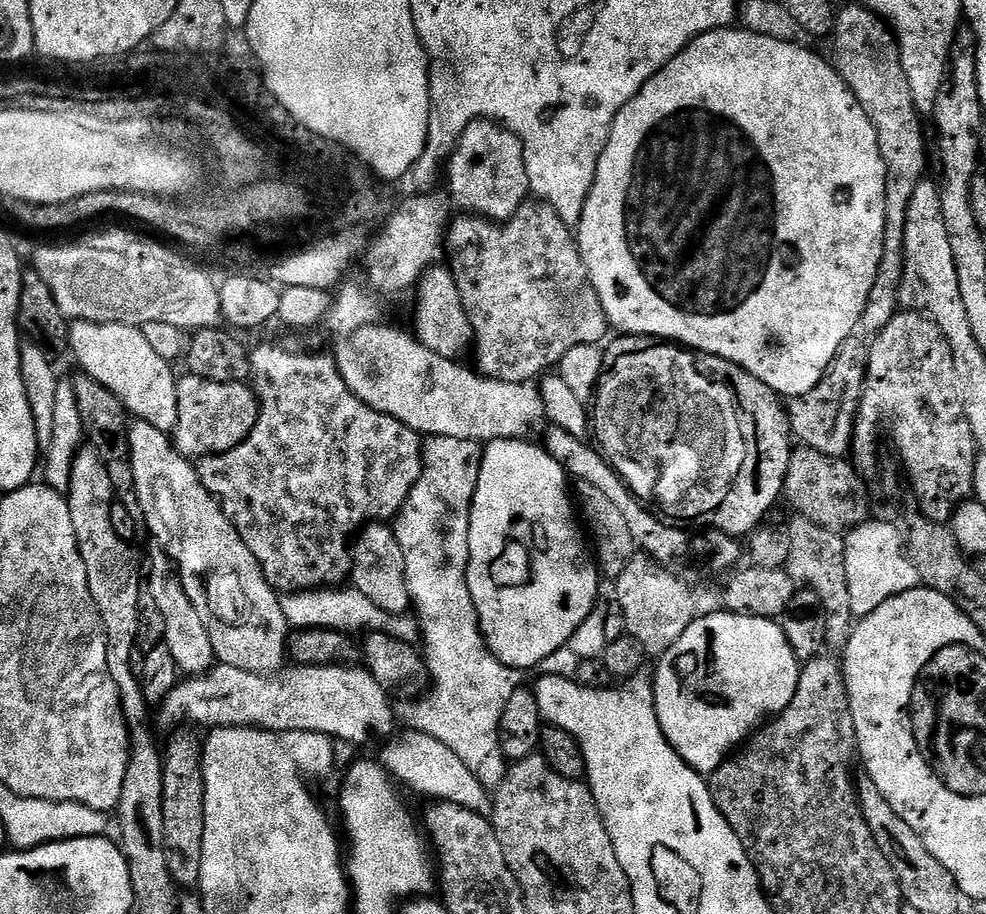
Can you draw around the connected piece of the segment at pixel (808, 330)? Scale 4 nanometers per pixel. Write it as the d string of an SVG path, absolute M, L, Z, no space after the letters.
M736 26L719 28L716 32L703 32L696 39L689 40L688 45L661 72L655 72L644 83L639 94L630 102L626 102L626 106L622 106L622 110L614 118L612 128L608 132L608 141L598 158L596 177L592 188L588 191L587 198L584 199L584 209L578 221L580 229L575 229L574 232L576 246L580 250L580 261L584 263L586 279L600 309L604 311L609 325L615 331L617 328L618 331L629 332L632 336L656 336L652 338L728 360L749 372L754 378L758 378L766 386L770 386L770 390L774 390L781 398L787 398L787 396L807 397L808 393L818 386L820 379L828 373L828 367L832 364L834 354L838 354L838 346L842 346L842 342L853 339L858 326L858 318L862 318L862 310L866 310L870 290L874 286L876 275L880 272L880 256L884 253L884 187L888 185L888 169L875 144L875 136L866 114L856 105L856 100L851 96L850 90L844 85L842 78L831 63L825 57L823 60L822 57L815 56L814 53L807 52L806 49L800 47L799 43L790 44L785 40L766 38L762 34L754 34Z

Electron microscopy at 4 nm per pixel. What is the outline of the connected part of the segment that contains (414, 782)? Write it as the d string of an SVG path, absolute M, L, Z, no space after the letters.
M424 732L407 733L400 748L392 748L385 754L382 764L401 785L409 784L416 792L429 796L429 801L458 804L462 808L475 809L484 800L484 788L477 773L471 772L442 742Z

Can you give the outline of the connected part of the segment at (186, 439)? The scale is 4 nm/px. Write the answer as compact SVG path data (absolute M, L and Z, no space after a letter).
M184 374L178 380L174 384L176 411L171 429L175 451L185 458L203 458L215 456L217 452L229 452L238 446L248 435L250 412L248 416L247 406L231 392L233 389L227 384L210 382L191 374Z

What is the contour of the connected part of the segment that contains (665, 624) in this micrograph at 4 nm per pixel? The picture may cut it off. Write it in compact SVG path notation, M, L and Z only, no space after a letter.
M636 564L629 567L615 581L616 604L620 607L620 616L624 619L624 628L649 652L653 658L664 655L664 651L688 629L688 596L685 585L679 584L674 577L651 567L643 568Z

